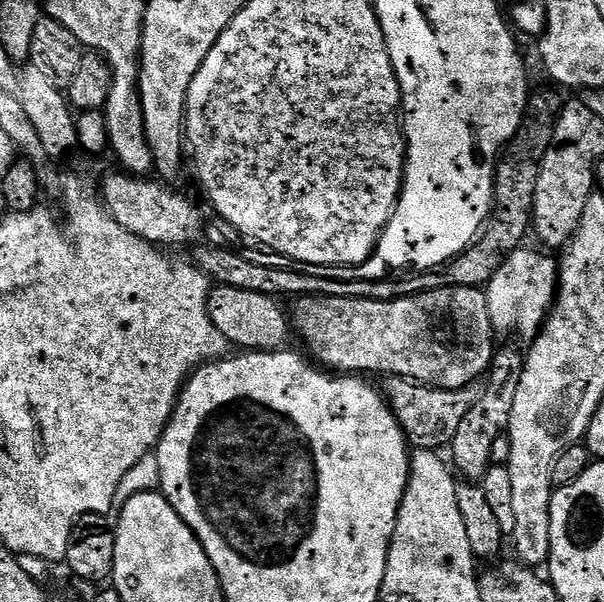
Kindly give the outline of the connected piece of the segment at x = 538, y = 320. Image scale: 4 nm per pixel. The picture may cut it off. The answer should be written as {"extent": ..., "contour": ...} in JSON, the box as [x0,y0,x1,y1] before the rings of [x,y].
{"extent":[486,246,558,337],"contour":[[[521,246],[516,251],[511,252],[506,258],[506,262],[502,262],[500,269],[494,274],[494,278],[490,278],[490,282],[486,286],[486,302],[490,312],[490,322],[493,329],[497,333],[506,331],[516,331],[520,336],[535,337],[536,333],[544,327],[545,320],[548,319],[556,299],[558,291],[558,264],[555,259],[551,260],[543,251],[535,252],[529,246]]]}

